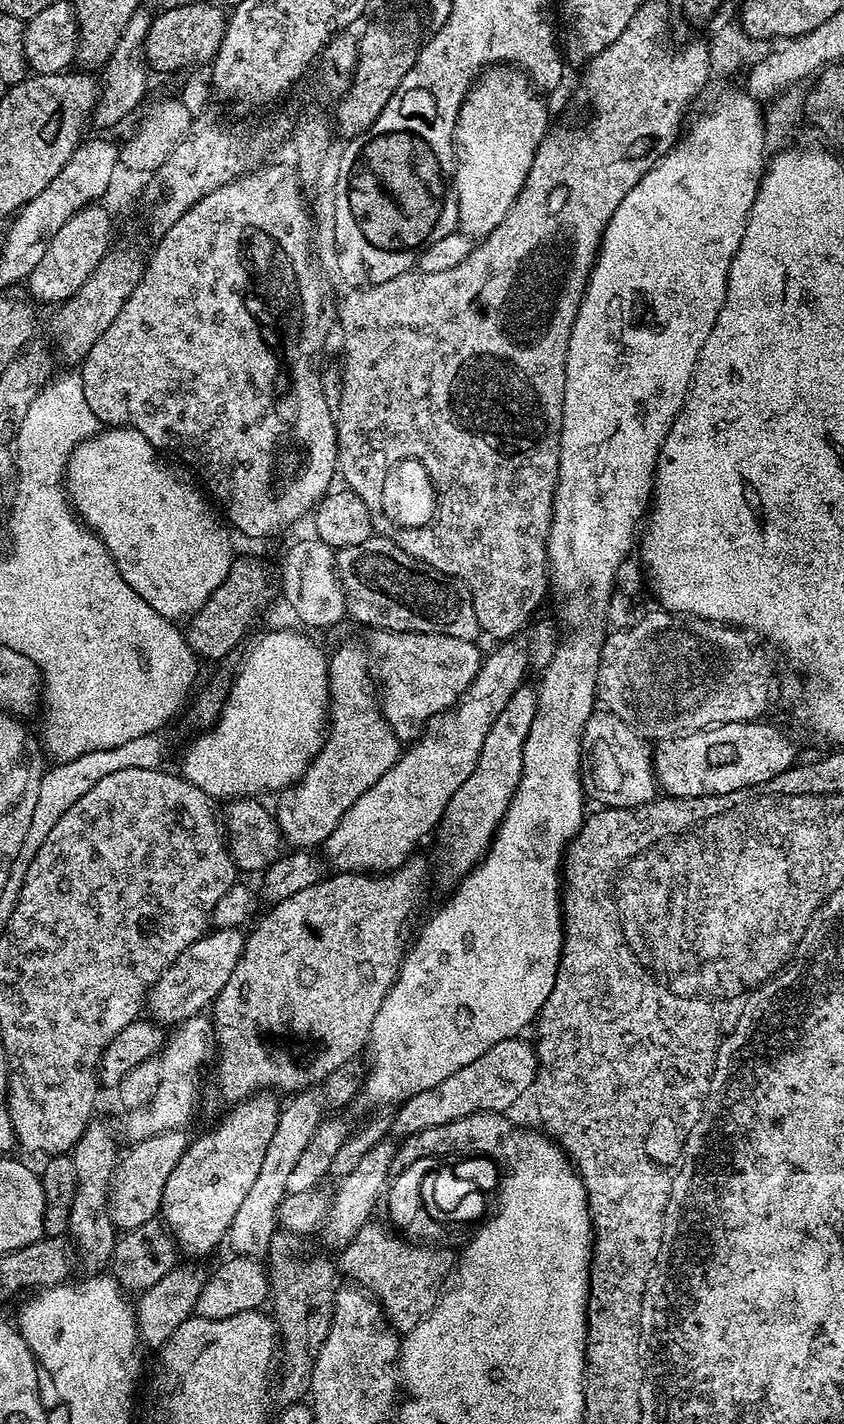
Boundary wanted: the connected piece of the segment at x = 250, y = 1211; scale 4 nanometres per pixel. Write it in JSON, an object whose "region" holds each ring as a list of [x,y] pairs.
{"region":[[[305,1090],[297,1092],[291,1097],[289,1104],[285,1103],[280,1109],[278,1126],[274,1126],[274,1138],[270,1138],[270,1146],[266,1146],[266,1158],[262,1158],[262,1166],[258,1169],[258,1179],[254,1186],[250,1186],[242,1206],[238,1206],[234,1214],[234,1222],[230,1222],[230,1230],[226,1237],[226,1244],[237,1256],[253,1258],[267,1257],[270,1250],[270,1238],[278,1231],[276,1208],[284,1196],[290,1191],[290,1173],[295,1163],[302,1156],[302,1150],[310,1142],[316,1132],[316,1126],[322,1119],[321,1105],[315,1091]]]}

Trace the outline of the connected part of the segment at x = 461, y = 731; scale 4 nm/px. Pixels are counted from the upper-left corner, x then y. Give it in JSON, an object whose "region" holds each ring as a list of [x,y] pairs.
{"region":[[[504,642],[492,653],[485,655],[480,662],[480,670],[473,678],[471,686],[466,689],[447,712],[440,712],[433,716],[423,729],[422,735],[415,742],[409,743],[400,753],[400,757],[362,794],[346,814],[338,822],[338,826],[329,834],[322,845],[322,853],[333,864],[336,872],[367,872],[379,874],[392,872],[400,868],[408,857],[417,851],[416,843],[435,829],[444,817],[444,807],[454,798],[454,790],[474,774],[476,764],[482,754],[482,742],[486,742],[486,734],[492,728],[494,718],[502,714],[506,702],[525,683],[524,675],[530,672],[529,649],[519,648],[516,642]]]}

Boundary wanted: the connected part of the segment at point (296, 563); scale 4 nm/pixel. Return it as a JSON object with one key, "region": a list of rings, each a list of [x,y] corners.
{"region":[[[318,538],[300,540],[288,548],[284,561],[278,568],[278,584],[284,587],[284,600],[292,612],[304,624],[312,628],[328,628],[340,619],[345,619],[344,591],[336,577],[334,550]]]}

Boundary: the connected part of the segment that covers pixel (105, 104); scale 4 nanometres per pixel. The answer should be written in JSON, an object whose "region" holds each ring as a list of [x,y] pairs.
{"region":[[[147,7],[139,8],[134,14],[134,18],[130,18],[130,22],[126,22],[124,36],[118,42],[114,54],[110,54],[110,58],[102,65],[102,71],[98,76],[96,106],[90,117],[91,127],[112,128],[115,124],[122,123],[143,102],[144,95],[148,92],[150,69],[142,49],[146,34],[152,25],[152,17],[153,13],[147,12]]]}

